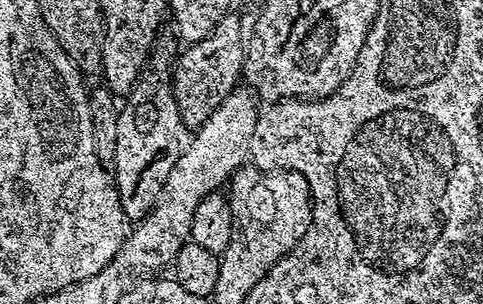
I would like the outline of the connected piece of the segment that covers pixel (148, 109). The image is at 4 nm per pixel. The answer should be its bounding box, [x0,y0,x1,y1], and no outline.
[112,32,184,223]

